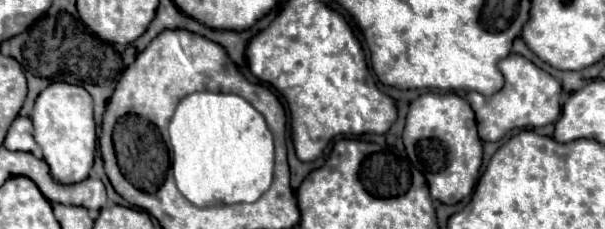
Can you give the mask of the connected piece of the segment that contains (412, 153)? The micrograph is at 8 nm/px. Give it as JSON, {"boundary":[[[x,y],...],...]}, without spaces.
{"boundary":[[[425,92],[411,102],[407,124],[403,130],[403,144],[409,160],[429,182],[431,196],[443,204],[457,204],[471,196],[481,158],[483,142],[477,136],[475,114],[469,102],[453,92]]]}

